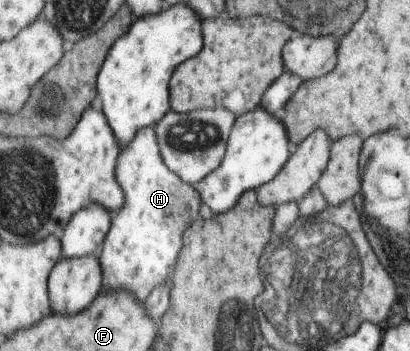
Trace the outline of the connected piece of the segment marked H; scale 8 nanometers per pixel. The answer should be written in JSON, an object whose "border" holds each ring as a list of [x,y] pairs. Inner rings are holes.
{"border":[[[154,127],[143,128],[130,143],[122,146],[116,177],[125,194],[122,210],[111,216],[110,226],[100,250],[103,286],[99,292],[122,288],[136,300],[146,297],[164,282],[182,248],[182,232],[198,218],[198,190],[172,174],[160,156]]]}

